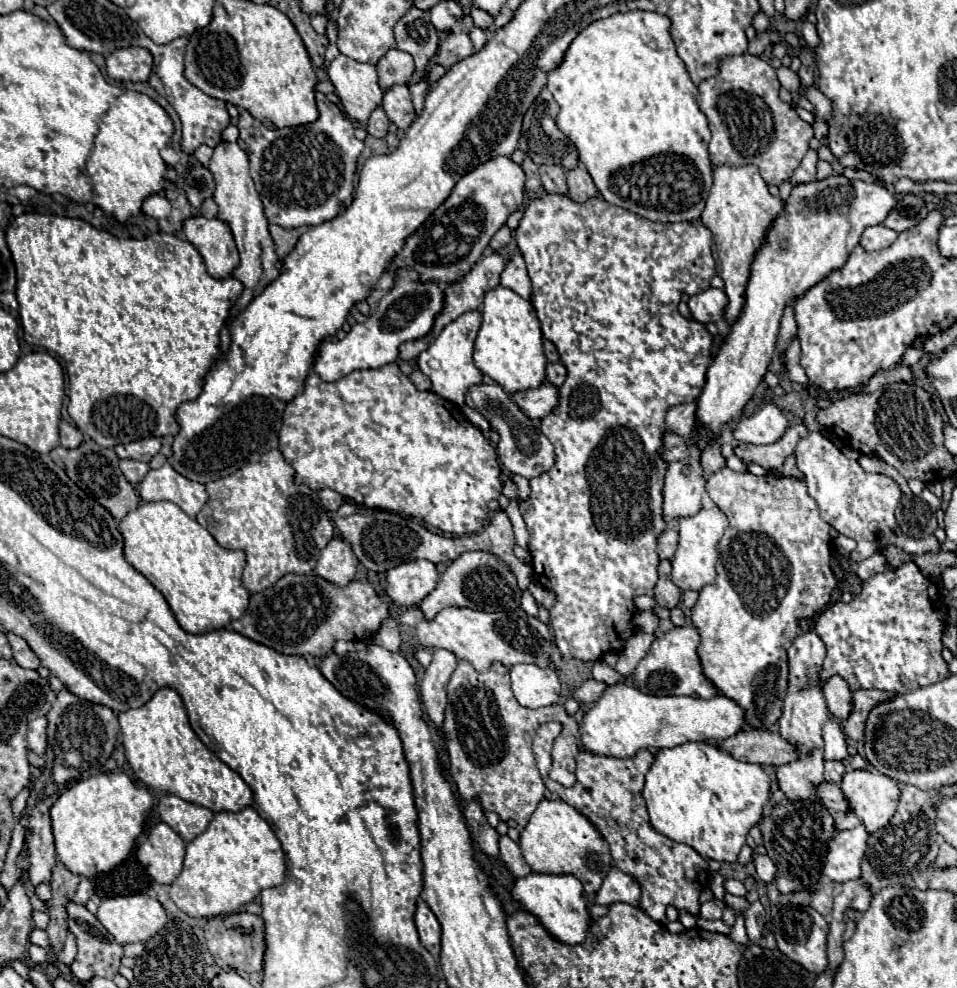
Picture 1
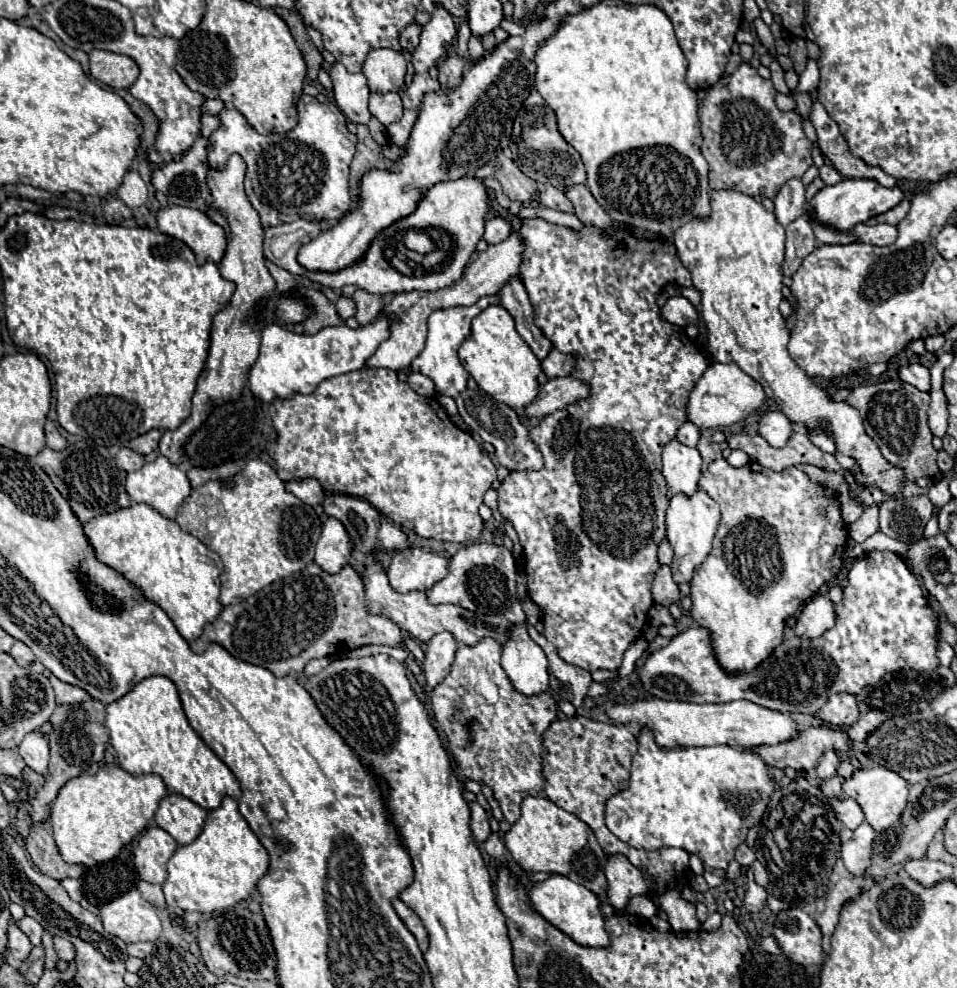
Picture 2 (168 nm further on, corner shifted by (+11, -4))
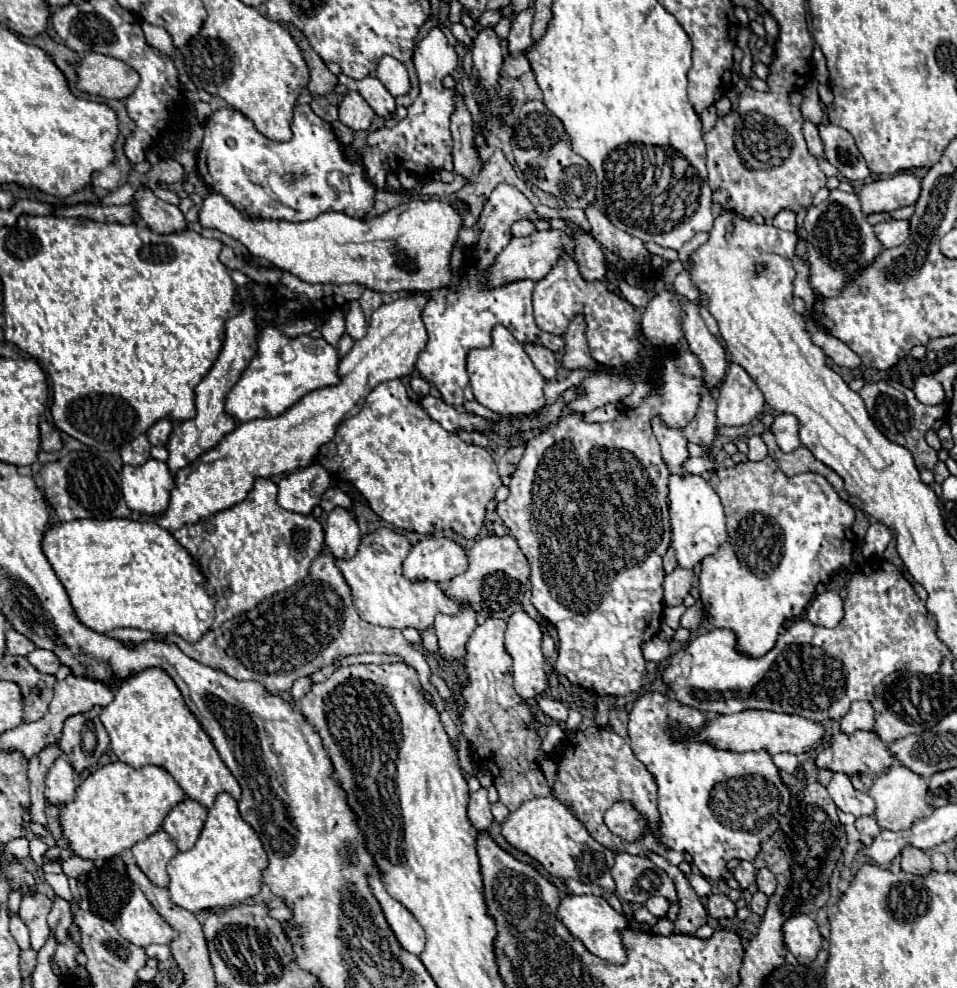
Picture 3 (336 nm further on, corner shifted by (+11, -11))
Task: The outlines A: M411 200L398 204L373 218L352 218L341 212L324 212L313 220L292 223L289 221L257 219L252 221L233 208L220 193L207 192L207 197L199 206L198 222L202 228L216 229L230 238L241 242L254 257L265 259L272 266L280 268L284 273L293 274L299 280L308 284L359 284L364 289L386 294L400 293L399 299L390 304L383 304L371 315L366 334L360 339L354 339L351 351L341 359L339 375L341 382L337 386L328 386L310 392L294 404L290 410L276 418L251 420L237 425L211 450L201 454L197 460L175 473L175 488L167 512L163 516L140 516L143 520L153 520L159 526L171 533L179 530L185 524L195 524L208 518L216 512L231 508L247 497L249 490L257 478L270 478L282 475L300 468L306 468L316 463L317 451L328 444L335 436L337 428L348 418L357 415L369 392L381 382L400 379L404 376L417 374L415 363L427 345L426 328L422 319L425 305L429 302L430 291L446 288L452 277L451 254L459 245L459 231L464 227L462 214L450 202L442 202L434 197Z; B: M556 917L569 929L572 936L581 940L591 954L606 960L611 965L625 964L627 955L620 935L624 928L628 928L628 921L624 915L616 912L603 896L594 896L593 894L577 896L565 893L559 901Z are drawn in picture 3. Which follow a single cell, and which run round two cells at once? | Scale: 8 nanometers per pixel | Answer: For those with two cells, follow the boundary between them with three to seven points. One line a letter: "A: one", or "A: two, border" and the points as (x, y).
A: two, border (429, 293), (421, 291), (401, 294)
B: one

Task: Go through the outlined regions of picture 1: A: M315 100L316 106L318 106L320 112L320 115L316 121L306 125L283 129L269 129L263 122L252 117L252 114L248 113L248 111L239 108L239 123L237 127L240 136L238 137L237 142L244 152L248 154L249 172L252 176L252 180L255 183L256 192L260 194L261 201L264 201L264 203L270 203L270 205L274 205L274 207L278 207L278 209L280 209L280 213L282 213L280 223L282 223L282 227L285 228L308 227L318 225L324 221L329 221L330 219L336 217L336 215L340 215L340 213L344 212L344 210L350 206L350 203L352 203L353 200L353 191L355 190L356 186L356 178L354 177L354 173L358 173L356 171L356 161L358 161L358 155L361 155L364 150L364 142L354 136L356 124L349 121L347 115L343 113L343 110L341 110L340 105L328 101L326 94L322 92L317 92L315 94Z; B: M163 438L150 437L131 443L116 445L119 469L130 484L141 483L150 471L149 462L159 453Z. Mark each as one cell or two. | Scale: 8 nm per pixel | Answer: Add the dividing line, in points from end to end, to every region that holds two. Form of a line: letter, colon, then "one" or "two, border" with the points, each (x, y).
A: one
B: two, border (119, 460), (131, 458), (148, 463)

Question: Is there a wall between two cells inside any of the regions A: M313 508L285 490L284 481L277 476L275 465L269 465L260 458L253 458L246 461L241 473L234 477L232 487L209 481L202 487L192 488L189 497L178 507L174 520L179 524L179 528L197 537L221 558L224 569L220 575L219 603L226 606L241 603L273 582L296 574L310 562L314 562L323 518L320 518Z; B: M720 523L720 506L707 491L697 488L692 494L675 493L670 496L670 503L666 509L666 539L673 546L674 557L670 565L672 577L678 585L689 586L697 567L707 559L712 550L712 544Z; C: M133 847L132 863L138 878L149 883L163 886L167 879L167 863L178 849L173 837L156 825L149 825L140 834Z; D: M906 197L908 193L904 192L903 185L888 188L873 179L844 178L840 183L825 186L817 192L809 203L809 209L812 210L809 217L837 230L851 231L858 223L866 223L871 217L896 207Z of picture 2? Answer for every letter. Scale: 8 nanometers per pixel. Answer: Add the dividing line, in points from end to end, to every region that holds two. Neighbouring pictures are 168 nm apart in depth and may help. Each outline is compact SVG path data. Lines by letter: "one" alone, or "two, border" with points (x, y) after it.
A: one
B: one
C: one
D: one

